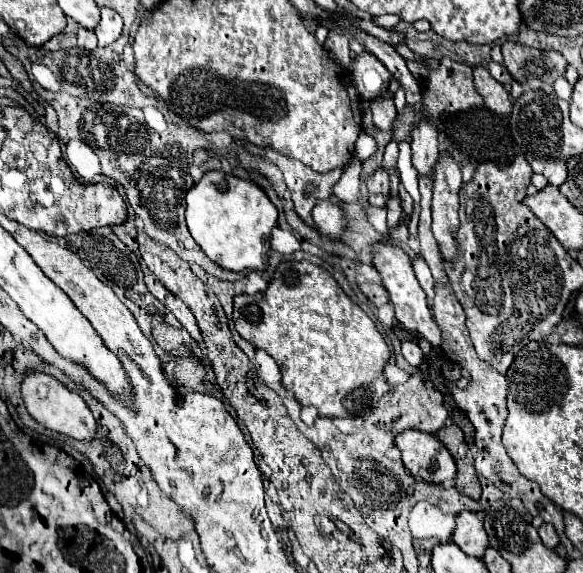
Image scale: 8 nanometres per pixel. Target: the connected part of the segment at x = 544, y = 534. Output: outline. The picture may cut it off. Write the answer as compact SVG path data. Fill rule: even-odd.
M544 523L544 525L538 529L538 533L540 533L542 543L544 543L548 549L554 549L554 547L560 543L560 537L558 537L558 533L554 531L554 527L552 527L550 523Z

